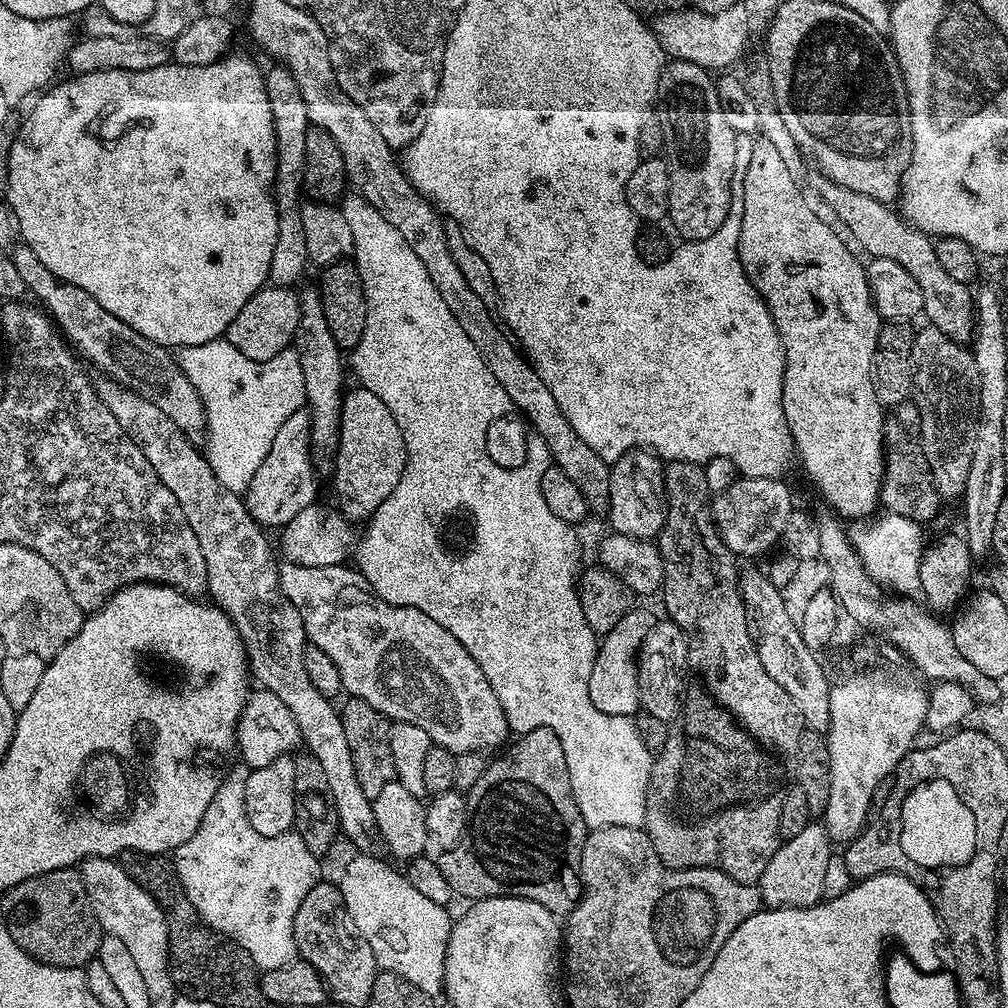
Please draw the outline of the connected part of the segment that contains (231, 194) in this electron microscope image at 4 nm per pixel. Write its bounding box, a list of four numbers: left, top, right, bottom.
[6,54,278,350]

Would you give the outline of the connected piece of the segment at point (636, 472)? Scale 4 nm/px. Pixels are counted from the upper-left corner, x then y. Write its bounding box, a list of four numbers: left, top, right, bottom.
[606,450,666,541]

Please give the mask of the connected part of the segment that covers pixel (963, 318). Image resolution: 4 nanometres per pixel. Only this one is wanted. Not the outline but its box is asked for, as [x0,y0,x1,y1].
[810,174,974,345]

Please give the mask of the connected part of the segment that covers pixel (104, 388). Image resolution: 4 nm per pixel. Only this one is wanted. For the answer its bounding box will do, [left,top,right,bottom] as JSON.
[94,378,380,854]

